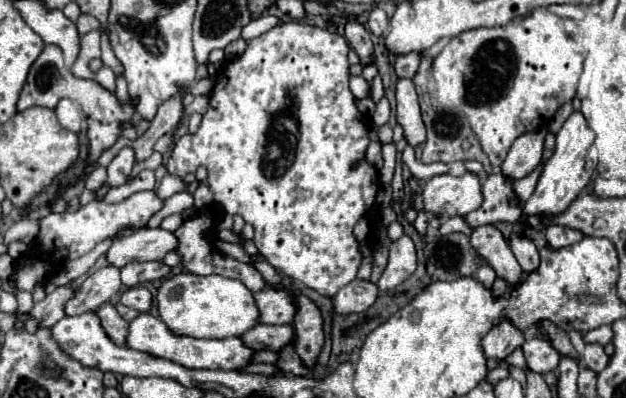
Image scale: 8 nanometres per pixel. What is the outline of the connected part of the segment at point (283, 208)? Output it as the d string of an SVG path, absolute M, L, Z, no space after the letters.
M282 22L274 28L270 28L268 32L264 32L258 38L252 38L246 42L246 50L232 60L226 60L220 66L220 76L216 74L216 86L214 92L210 94L210 106L208 112L202 118L200 130L196 134L186 134L182 136L170 154L168 160L168 172L174 176L184 178L188 172L196 172L198 166L206 166L208 168L208 184L210 190L214 192L214 202L222 206L224 212L230 214L240 214L252 228L254 228L254 238L252 242L256 244L258 252L284 276L294 278L302 284L306 284L308 288L314 288L316 292L334 298L334 294L346 286L348 282L352 282L356 278L356 272L360 268L362 262L362 254L360 254L360 246L358 240L352 234L354 224L362 218L362 216L372 216L374 210L374 202L376 202L376 192L380 188L380 176L378 170L366 162L366 148L370 144L368 138L368 128L366 128L366 118L358 112L356 104L354 104L354 96L348 88L348 44L342 36L332 34L328 30L322 30L318 26L310 26L304 22Z

